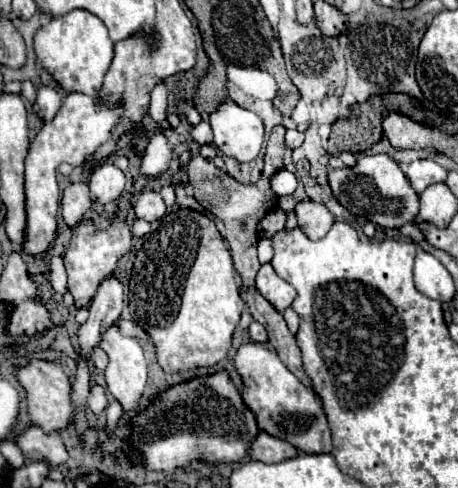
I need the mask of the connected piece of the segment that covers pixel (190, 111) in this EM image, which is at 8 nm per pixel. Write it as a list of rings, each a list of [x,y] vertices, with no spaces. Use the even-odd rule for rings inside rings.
[[[180,101],[180,103],[178,103],[178,111],[182,111],[182,113],[188,117],[188,121],[190,121],[192,125],[198,125],[198,123],[202,121],[200,113],[198,113],[194,107],[190,107],[188,103],[184,103],[184,101]]]

